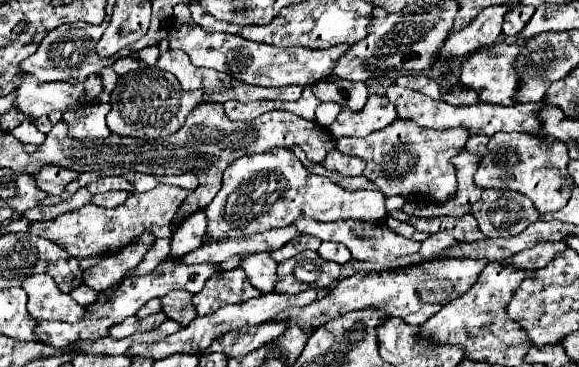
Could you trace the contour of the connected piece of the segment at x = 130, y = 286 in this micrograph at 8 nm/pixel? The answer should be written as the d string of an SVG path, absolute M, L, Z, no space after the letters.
M164 261L160 263L152 273L142 275L142 277L126 277L122 279L122 283L108 287L100 293L98 301L94 301L90 307L86 307L86 315L84 319L80 319L78 323L62 323L62 321L40 321L36 335L38 341L52 345L52 347L66 347L78 341L96 341L108 335L108 329L120 321L124 321L130 315L136 315L136 311L150 299L154 297L164 297L168 291L172 289L186 289L190 293L198 293L206 279L210 279L210 275L218 273L218 265L216 263L202 263L202 265L182 265L182 263L172 263L172 261Z

